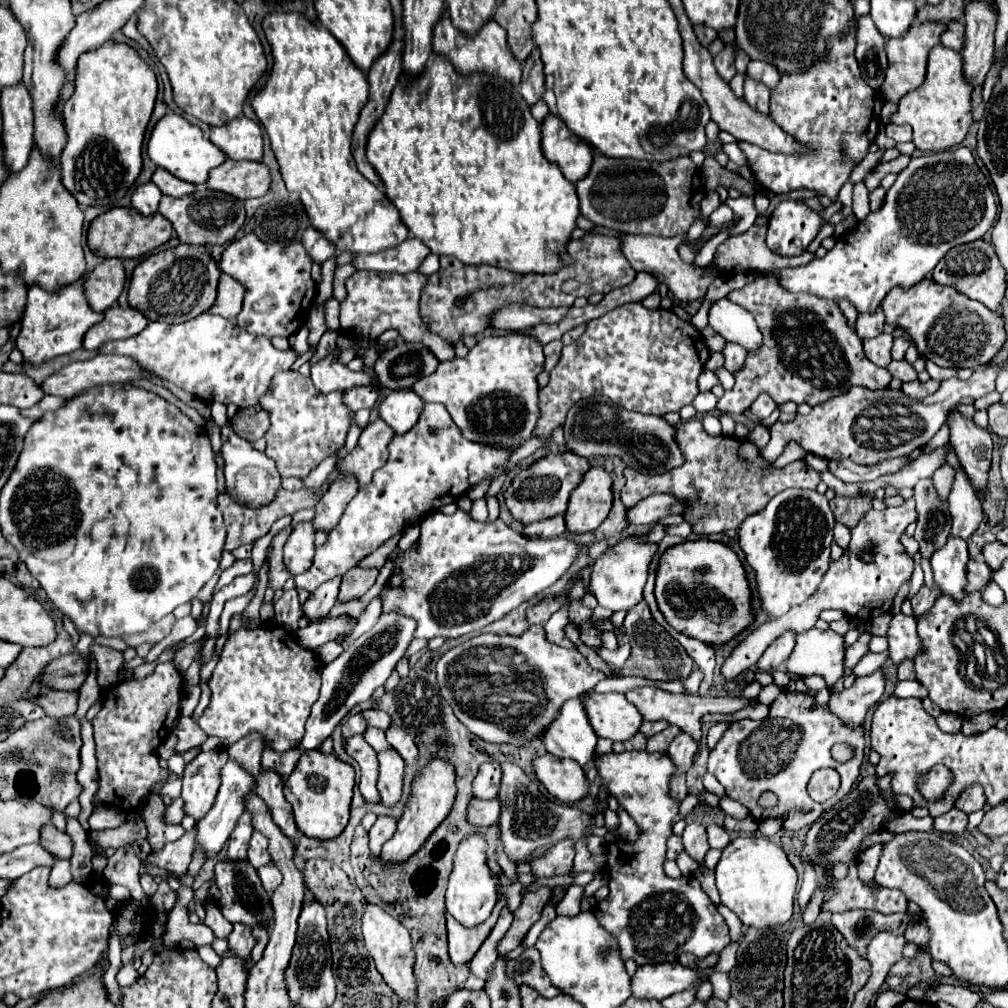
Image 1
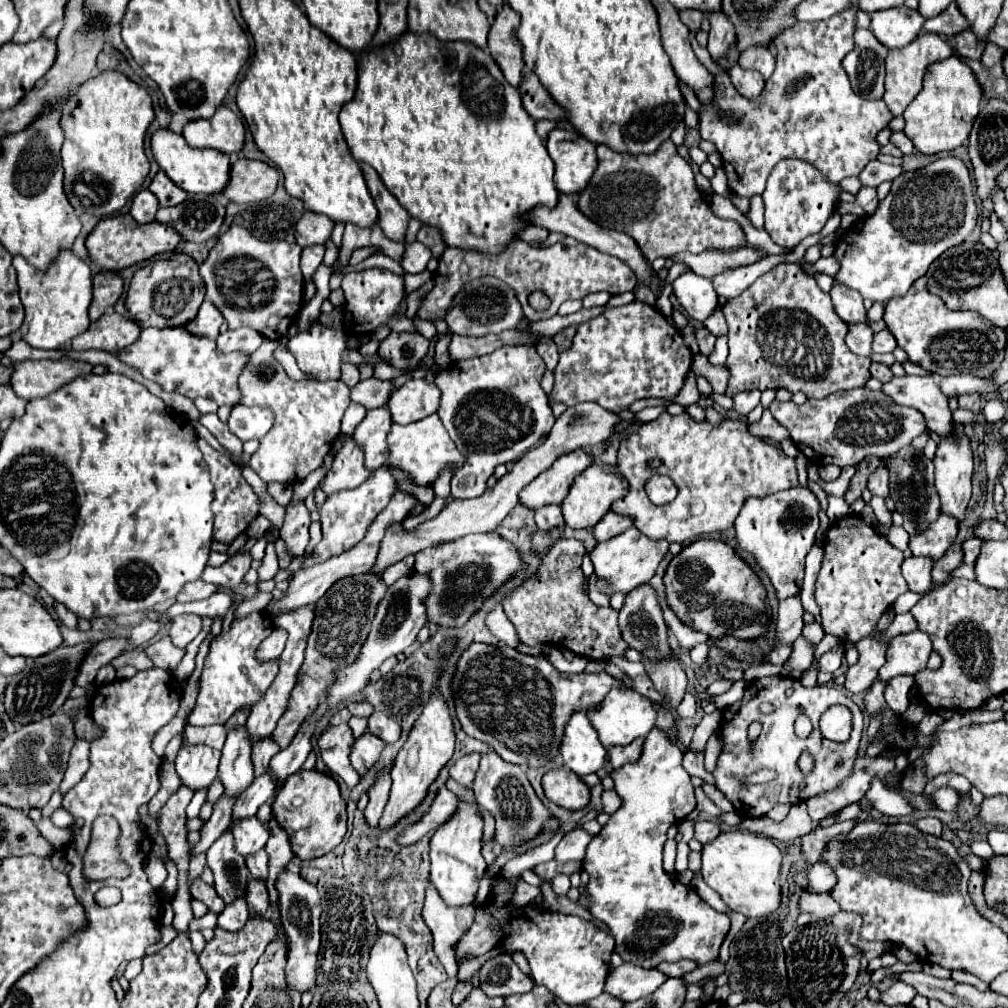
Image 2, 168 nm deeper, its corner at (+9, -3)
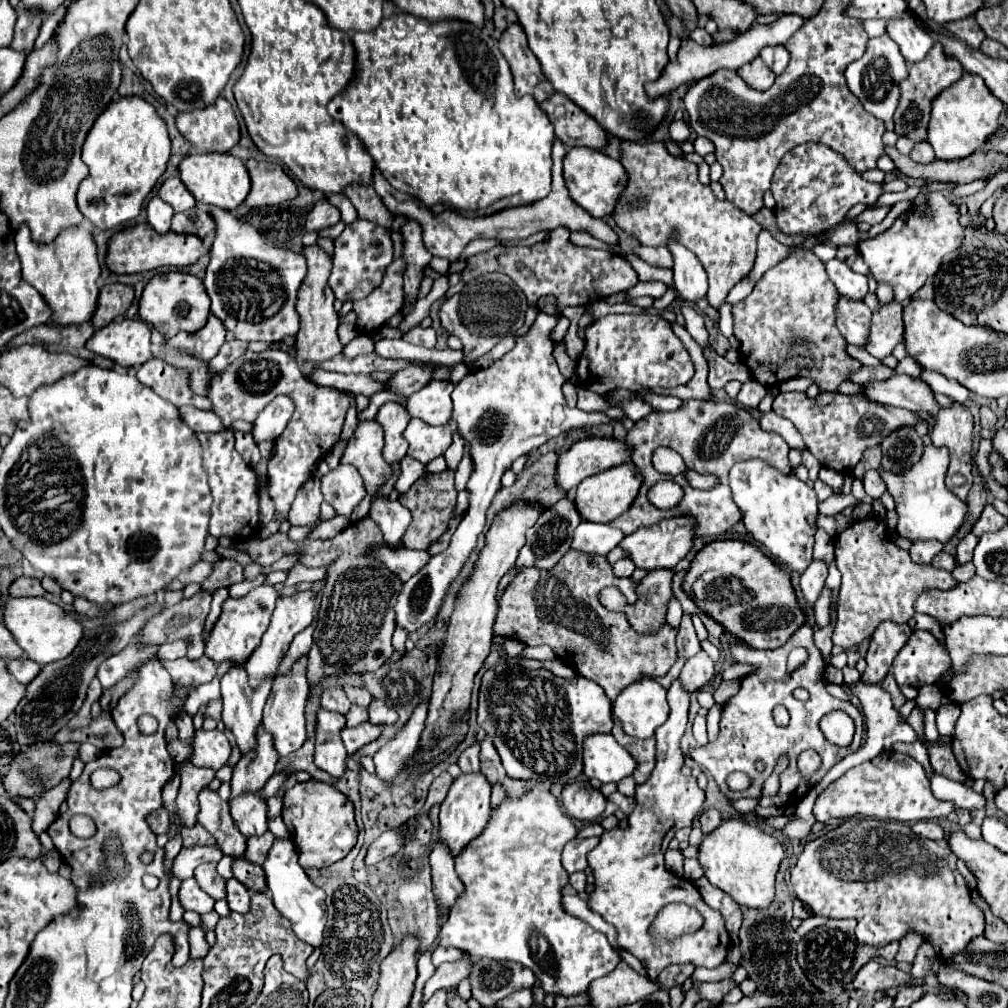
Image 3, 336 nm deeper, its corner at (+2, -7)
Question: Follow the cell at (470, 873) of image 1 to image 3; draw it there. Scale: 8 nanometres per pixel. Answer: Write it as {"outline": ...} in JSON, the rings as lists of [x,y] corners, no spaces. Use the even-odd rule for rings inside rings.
{"outline":[[[477,771],[477,773],[461,773],[449,787],[449,793],[445,797],[445,801],[441,803],[441,841],[449,843],[453,855],[457,855],[465,843],[469,843],[469,839],[475,839],[477,835],[481,835],[485,823],[489,821],[489,795],[491,795],[491,785],[487,781],[487,777]]]}

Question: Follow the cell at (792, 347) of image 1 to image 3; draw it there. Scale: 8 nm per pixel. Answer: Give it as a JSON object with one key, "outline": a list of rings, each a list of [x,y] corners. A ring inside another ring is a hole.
{"outline":[[[795,249],[791,251],[781,263],[773,265],[753,287],[751,295],[743,301],[735,303],[731,313],[735,321],[735,337],[741,341],[739,359],[745,363],[755,381],[765,387],[781,385],[793,377],[811,377],[821,387],[821,391],[837,391],[839,383],[845,381],[845,371],[855,371],[861,367],[859,361],[851,359],[845,353],[845,339],[841,337],[835,325],[835,303],[839,299],[837,289],[833,287],[831,279],[827,277],[825,265],[821,259],[813,255],[809,249]]]}

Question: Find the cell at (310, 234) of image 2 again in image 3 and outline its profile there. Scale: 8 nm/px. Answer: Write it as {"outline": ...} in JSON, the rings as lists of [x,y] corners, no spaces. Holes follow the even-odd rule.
{"outline":[[[319,199],[309,215],[307,215],[307,231],[315,231],[315,229],[325,229],[335,225],[341,219],[341,213],[337,207],[333,207],[327,199]]]}

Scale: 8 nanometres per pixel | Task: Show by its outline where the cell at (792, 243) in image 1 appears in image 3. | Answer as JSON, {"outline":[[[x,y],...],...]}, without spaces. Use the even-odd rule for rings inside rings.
{"outline":[[[815,141],[801,143],[781,159],[773,175],[771,193],[777,201],[777,225],[787,235],[823,233],[831,225],[841,223],[853,205],[875,205],[883,193],[881,187],[881,183],[871,183],[863,179],[861,173],[857,173],[845,161],[845,157],[831,147]]]}

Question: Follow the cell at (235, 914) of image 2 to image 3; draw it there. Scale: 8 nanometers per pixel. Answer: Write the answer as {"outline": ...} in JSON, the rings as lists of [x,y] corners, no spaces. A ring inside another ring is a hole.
{"outline":[[[233,877],[227,881],[227,903],[233,911],[249,911],[249,891],[243,883]]]}

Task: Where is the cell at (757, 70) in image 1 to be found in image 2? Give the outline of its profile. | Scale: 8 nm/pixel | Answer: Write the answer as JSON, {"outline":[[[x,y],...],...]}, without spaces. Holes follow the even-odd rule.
{"outline":[[[748,47],[740,59],[738,59],[738,65],[742,69],[752,69],[752,71],[758,71],[766,81],[770,79],[772,71],[774,71],[774,55],[770,49],[764,49],[764,47]]]}

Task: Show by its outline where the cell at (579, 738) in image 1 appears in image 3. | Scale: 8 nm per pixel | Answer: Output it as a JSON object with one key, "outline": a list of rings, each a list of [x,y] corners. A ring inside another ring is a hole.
{"outline":[[[593,735],[591,739],[585,739],[583,759],[583,773],[601,783],[619,783],[621,779],[631,777],[637,767],[637,761],[613,739],[613,735]]]}

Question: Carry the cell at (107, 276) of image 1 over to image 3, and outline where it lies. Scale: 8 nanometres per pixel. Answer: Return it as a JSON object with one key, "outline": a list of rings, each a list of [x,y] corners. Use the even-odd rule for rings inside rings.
{"outline":[[[121,283],[105,285],[99,291],[97,309],[95,309],[93,317],[91,317],[93,327],[101,329],[107,323],[111,323],[115,317],[125,315],[125,311],[133,303],[133,297],[135,297],[135,293],[133,293],[133,287],[129,287],[129,285],[121,285]]]}

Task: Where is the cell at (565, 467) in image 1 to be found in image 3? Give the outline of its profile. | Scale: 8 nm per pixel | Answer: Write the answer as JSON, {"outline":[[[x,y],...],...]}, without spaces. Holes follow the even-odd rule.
{"outline":[[[589,437],[589,439],[581,439],[577,443],[571,445],[569,451],[561,453],[559,463],[557,463],[557,483],[561,489],[569,491],[573,487],[577,487],[585,477],[601,473],[605,469],[611,469],[615,465],[621,465],[625,461],[631,459],[631,447],[627,445],[627,441],[619,441],[615,437]]]}

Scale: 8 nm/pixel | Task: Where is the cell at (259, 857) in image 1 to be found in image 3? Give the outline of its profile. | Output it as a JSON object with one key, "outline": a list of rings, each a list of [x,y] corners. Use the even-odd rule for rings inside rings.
{"outline":[[[263,789],[243,793],[231,801],[231,817],[235,819],[239,831],[247,835],[263,835],[267,831],[267,803],[263,799]]]}

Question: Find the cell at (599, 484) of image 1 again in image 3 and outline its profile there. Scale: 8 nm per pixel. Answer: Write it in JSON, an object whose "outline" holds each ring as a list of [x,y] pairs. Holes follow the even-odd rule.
{"outline":[[[623,463],[603,473],[597,473],[593,477],[587,477],[577,485],[577,491],[575,491],[577,511],[581,513],[583,519],[589,519],[593,523],[609,523],[611,519],[617,519],[621,513],[625,513],[631,507],[633,499],[639,493],[641,483],[643,483],[643,477],[633,463]]]}

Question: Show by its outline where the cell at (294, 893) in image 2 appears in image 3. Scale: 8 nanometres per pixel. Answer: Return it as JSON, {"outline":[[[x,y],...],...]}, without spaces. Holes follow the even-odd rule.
{"outline":[[[275,839],[265,863],[261,865],[267,879],[267,889],[273,897],[275,907],[291,921],[293,931],[299,939],[307,941],[309,945],[321,945],[323,941],[323,929],[327,919],[327,905],[325,905],[325,891],[311,883],[311,879],[305,875],[305,871],[297,863],[297,851],[293,845],[293,839]]]}

